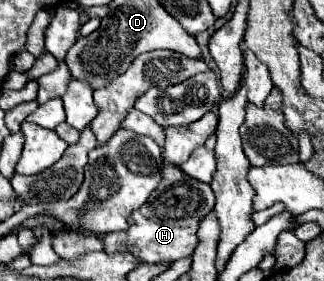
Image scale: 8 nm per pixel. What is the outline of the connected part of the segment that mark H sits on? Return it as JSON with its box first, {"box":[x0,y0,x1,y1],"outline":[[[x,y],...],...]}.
{"box":[103,166,215,264],"outline":[[[175,166],[163,168],[163,180],[153,196],[131,214],[127,232],[111,232],[103,238],[107,254],[131,252],[141,264],[171,264],[189,258],[197,244],[197,226],[201,218],[215,206],[215,196],[209,184],[185,176]]]}

